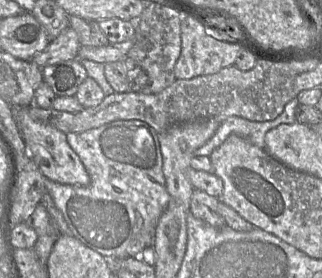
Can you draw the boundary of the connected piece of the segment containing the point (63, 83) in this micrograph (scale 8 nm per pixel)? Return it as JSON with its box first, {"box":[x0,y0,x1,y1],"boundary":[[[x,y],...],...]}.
{"box":[42,59,89,96],"boundary":[[[80,59],[44,67],[42,75],[56,96],[75,96],[80,84],[89,76]]]}

